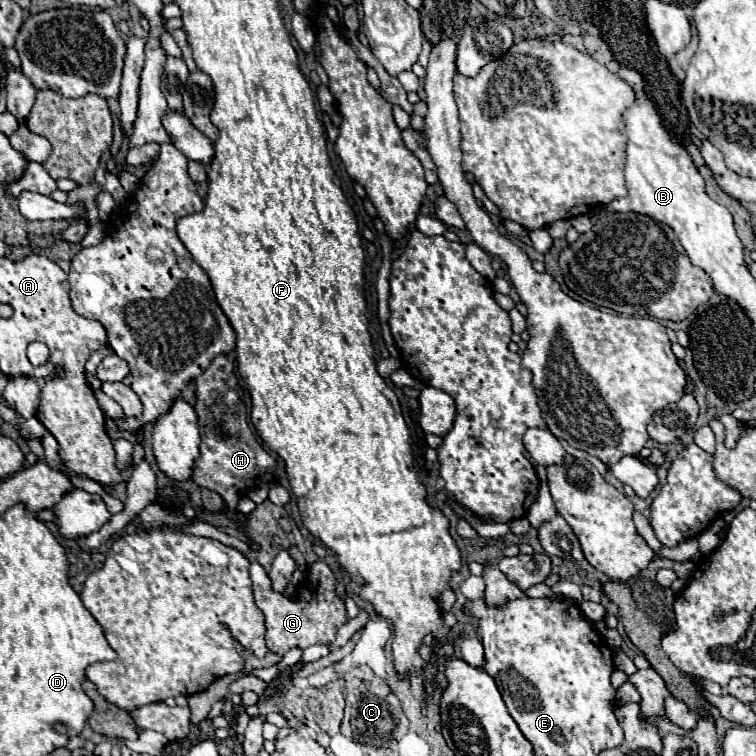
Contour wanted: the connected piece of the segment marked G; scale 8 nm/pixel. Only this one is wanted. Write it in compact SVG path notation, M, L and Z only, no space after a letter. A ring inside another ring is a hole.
M257 560L251 562L251 580L253 580L255 604L265 614L265 626L267 626L265 642L267 642L267 648L271 652L285 654L287 650L291 650L295 646L307 648L311 644L329 644L335 638L337 630L347 622L345 604L335 594L337 580L335 580L331 568L323 560L319 560L319 562L313 562L309 565L309 570L311 571L311 594L301 592L299 598L289 600L281 592L275 592L271 588L271 578L267 576L265 568ZM313 576L316 576L316 580L313 580Z

